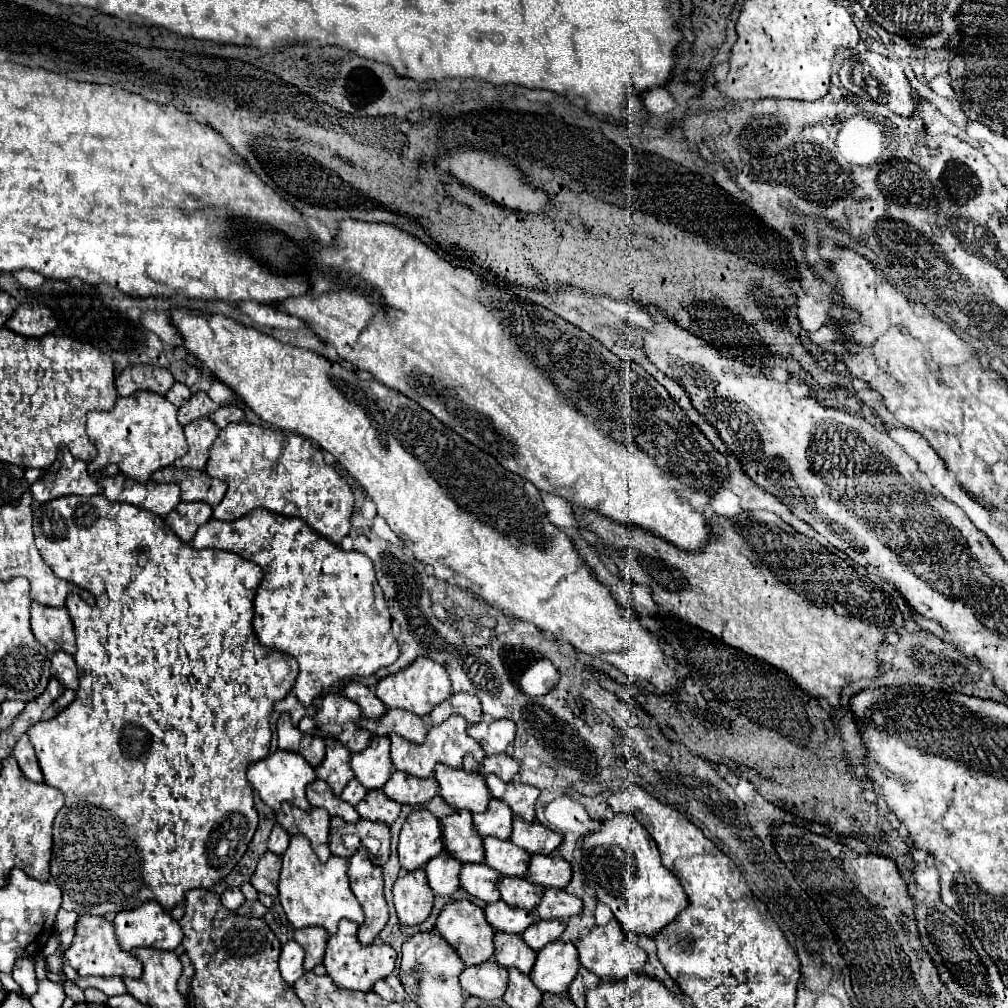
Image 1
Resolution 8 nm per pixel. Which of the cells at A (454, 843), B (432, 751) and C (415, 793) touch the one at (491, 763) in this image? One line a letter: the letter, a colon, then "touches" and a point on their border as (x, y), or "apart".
A: apart
B: touches (473, 758)
C: apart

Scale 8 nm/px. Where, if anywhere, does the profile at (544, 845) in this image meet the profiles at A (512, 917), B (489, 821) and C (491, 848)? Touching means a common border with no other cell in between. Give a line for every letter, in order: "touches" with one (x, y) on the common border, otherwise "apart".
A: apart
B: touches (512, 827)
C: touches (519, 846)

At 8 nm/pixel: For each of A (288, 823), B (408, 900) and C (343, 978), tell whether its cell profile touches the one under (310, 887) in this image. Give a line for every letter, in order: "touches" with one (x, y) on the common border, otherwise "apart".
A: touches (311, 847)
B: apart
C: touches (345, 918)

